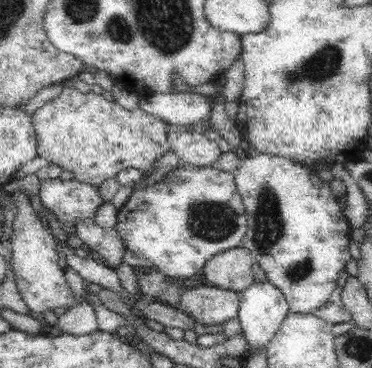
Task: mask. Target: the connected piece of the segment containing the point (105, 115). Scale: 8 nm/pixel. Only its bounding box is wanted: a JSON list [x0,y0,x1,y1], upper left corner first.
[31,87,170,188]

